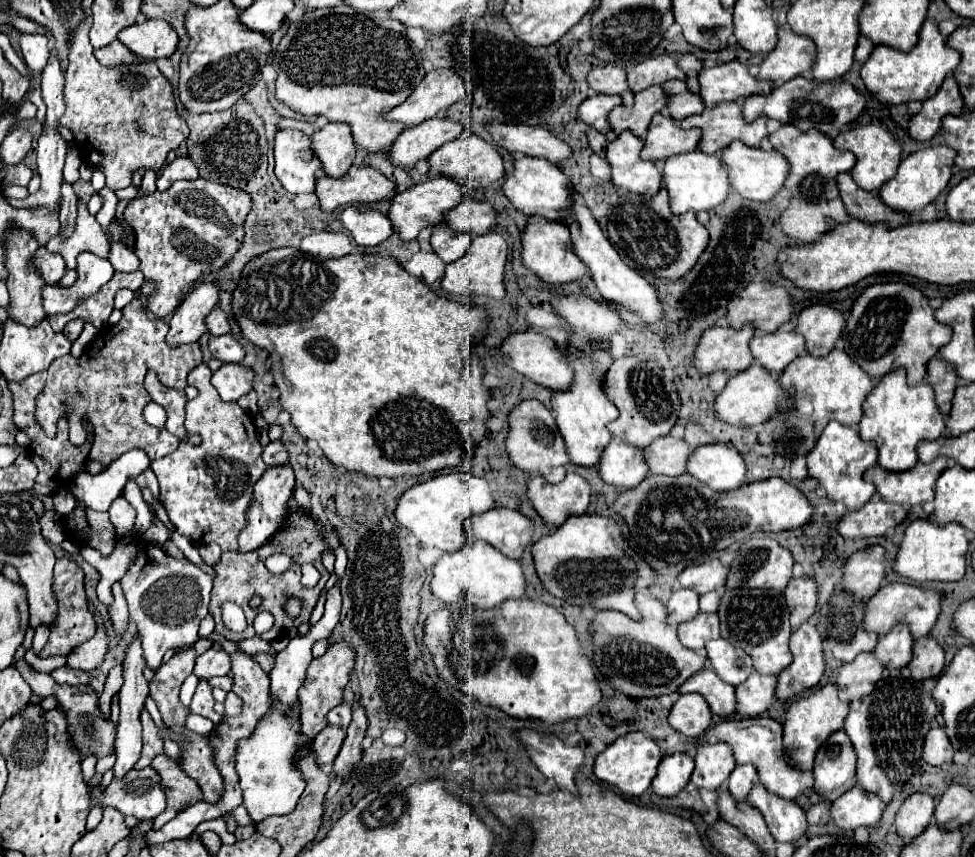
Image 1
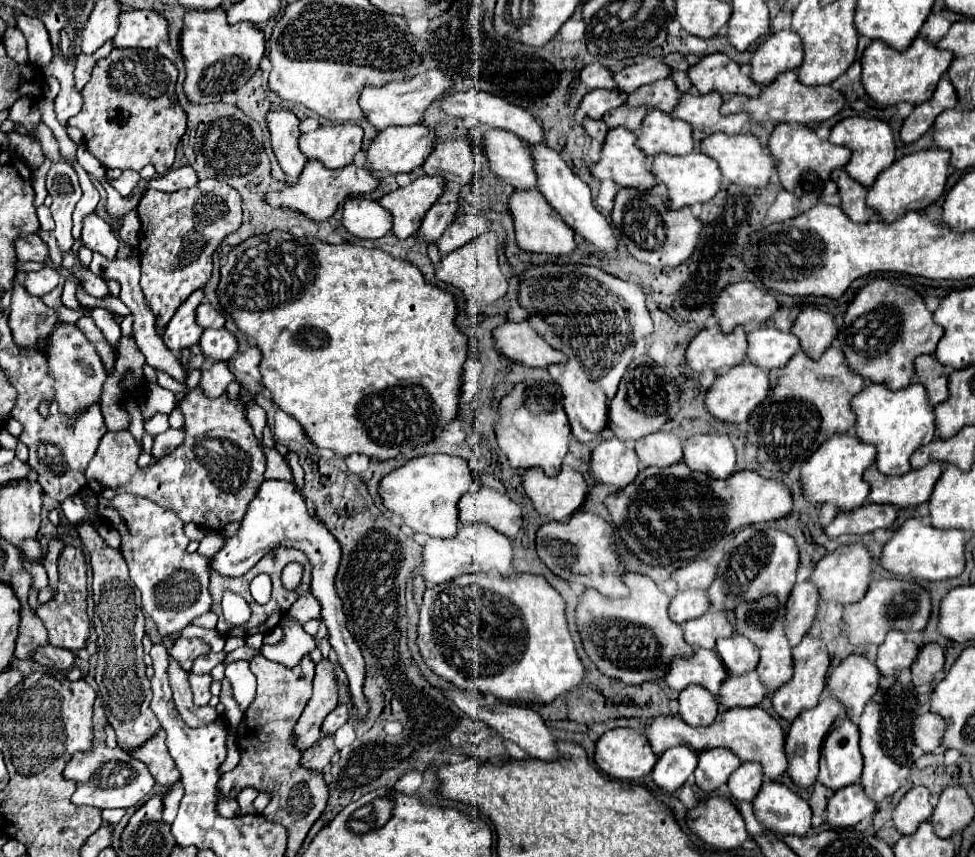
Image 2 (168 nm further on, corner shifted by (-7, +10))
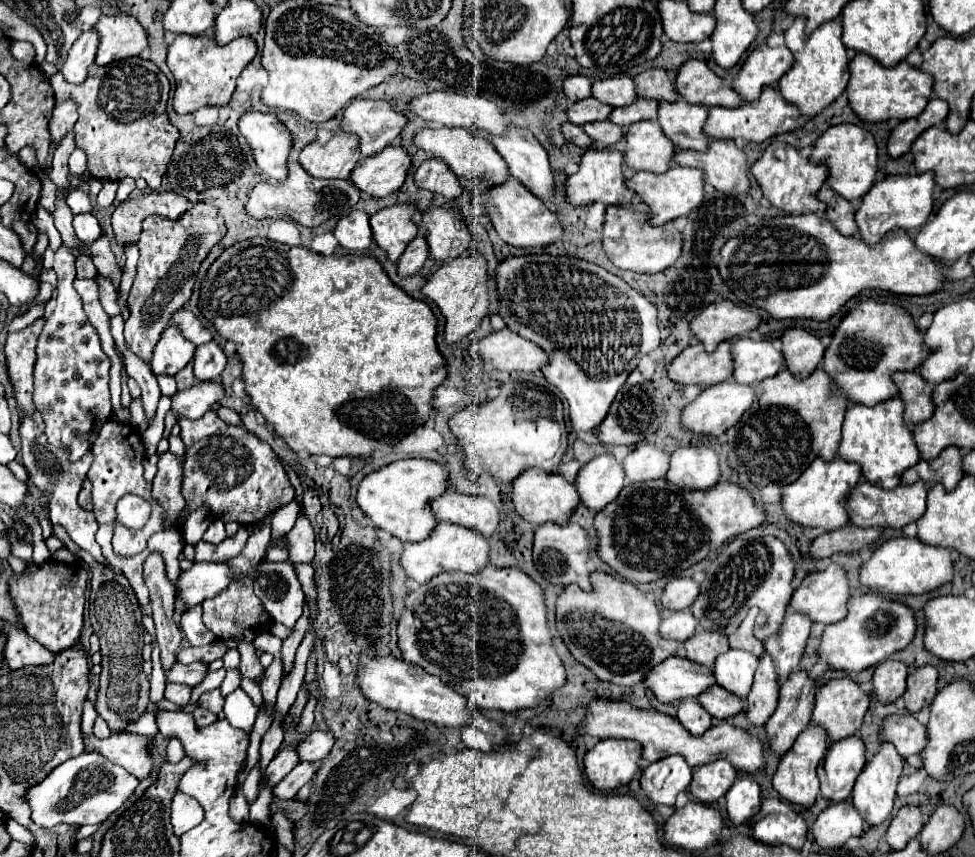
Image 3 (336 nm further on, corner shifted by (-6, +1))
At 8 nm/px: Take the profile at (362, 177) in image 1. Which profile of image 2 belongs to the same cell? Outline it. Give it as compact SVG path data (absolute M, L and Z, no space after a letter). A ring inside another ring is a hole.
M308 159L308 163L304 165L304 171L300 173L298 181L282 191L272 191L264 195L264 201L272 207L286 207L286 209L294 209L302 215L306 215L312 221L326 221L334 215L334 211L338 209L338 205L352 195L362 195L362 193L370 193L378 187L378 179L372 177L372 173L364 167L356 167L354 163L342 167L342 169L326 169L320 161Z

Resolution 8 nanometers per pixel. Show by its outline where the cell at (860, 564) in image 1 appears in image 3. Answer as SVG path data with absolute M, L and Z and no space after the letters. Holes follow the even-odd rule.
M829 564L825 572L811 572L791 598L797 612L809 614L813 622L835 624L845 618L851 598L849 578L841 564Z

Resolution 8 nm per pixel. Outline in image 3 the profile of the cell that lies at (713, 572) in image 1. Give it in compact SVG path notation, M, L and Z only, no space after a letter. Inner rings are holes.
M675 578L665 586L661 602L669 610L685 610L697 600L699 592L701 586L693 578Z

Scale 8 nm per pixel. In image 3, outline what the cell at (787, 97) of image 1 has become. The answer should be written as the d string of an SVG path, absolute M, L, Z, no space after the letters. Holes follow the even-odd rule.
M765 86L765 90L761 92L761 96L755 102L747 102L739 108L711 108L709 110L709 118L705 122L705 134L709 134L711 138L745 138L749 142L763 142L769 140L777 134L785 134L785 132L793 132L801 126L803 116L799 112L799 108L795 104L789 104L775 86Z

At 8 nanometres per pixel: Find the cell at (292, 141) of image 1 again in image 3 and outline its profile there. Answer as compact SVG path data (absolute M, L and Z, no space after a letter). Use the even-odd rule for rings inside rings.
M247 112L239 120L239 132L253 148L259 170L275 180L287 178L287 160L293 146L293 134L275 114Z

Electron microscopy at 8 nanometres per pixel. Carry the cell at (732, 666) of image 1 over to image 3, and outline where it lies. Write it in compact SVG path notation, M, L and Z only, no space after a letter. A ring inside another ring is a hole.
M729 650L721 654L713 666L717 684L741 698L747 698L755 670L757 670L757 656L745 650Z

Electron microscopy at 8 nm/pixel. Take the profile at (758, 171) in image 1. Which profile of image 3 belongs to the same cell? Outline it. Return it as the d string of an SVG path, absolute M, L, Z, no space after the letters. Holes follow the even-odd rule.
M713 140L707 152L679 150L675 162L681 166L701 168L705 172L705 182L721 192L745 194L751 190L751 180L747 174L747 156L735 146L733 140Z

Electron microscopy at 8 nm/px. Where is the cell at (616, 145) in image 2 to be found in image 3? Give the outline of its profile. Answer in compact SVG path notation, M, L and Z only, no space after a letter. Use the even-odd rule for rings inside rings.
M587 150L579 172L567 178L567 194L569 194L569 202L575 206L581 204L589 204L589 202L603 202L603 204L615 204L615 206L629 206L635 198L637 192L631 190L629 186L625 186L625 178L623 178L623 164L625 164L625 156L619 150Z

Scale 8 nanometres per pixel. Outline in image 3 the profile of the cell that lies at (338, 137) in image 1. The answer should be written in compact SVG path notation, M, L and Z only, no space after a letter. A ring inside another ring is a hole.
M335 134L325 146L311 142L299 154L299 164L313 178L349 178L361 160L357 134Z

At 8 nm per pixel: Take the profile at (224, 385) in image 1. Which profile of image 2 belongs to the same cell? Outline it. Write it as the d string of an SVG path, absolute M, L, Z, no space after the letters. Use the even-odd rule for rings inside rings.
M212 363L212 367L202 371L202 379L198 387L206 397L214 399L214 397L220 397L232 381L234 381L234 375L230 373L226 363Z

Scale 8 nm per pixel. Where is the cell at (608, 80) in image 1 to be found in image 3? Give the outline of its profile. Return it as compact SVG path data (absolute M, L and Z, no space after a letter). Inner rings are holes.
M569 76L569 78L565 78L563 90L565 90L569 100L577 102L577 100L583 100L583 98L591 96L591 84L593 82L587 76Z

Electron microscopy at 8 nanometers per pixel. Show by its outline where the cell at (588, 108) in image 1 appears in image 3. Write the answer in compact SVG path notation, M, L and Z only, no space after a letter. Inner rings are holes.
M585 98L575 102L569 110L567 116L573 124L585 126L587 122L597 122L597 120L607 120L609 114L613 112L613 106L605 106L603 102L597 102L597 98Z

